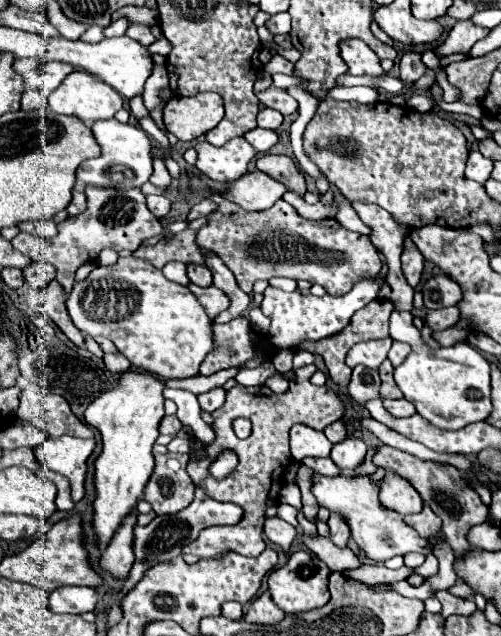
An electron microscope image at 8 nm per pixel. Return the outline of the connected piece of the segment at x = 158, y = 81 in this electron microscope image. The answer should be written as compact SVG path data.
M154 64L154 68L156 70L152 72L152 76L146 81L142 95L148 110L154 110L158 106L162 108L165 106L164 100L160 98L160 94L162 94L162 90L169 87L170 81L165 65Z

